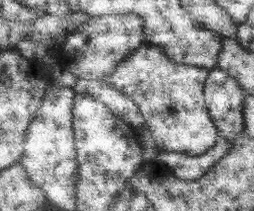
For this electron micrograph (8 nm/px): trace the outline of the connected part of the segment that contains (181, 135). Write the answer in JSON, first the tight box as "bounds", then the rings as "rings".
{"bounds":[103,43,219,155],"rings":[[[144,43],[123,58],[103,81],[135,101],[145,119],[148,137],[159,150],[200,155],[213,148],[219,137],[205,106],[204,86],[209,72],[205,67],[178,65],[159,47]]]}

